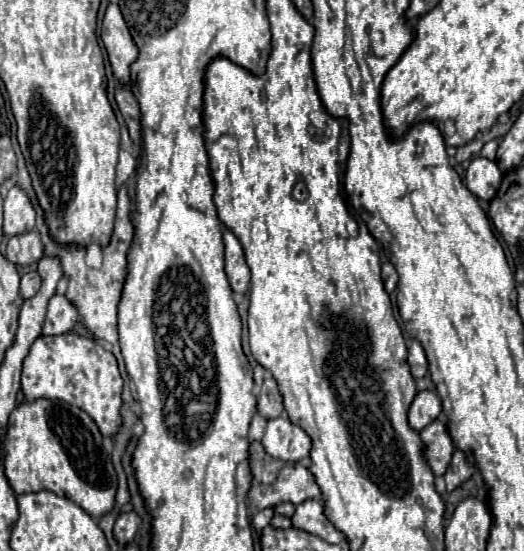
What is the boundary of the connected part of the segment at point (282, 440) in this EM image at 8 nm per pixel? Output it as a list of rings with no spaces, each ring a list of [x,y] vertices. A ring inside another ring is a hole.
[[[275,417],[265,427],[263,447],[275,459],[303,461],[309,457],[311,445],[311,437],[287,417]]]

